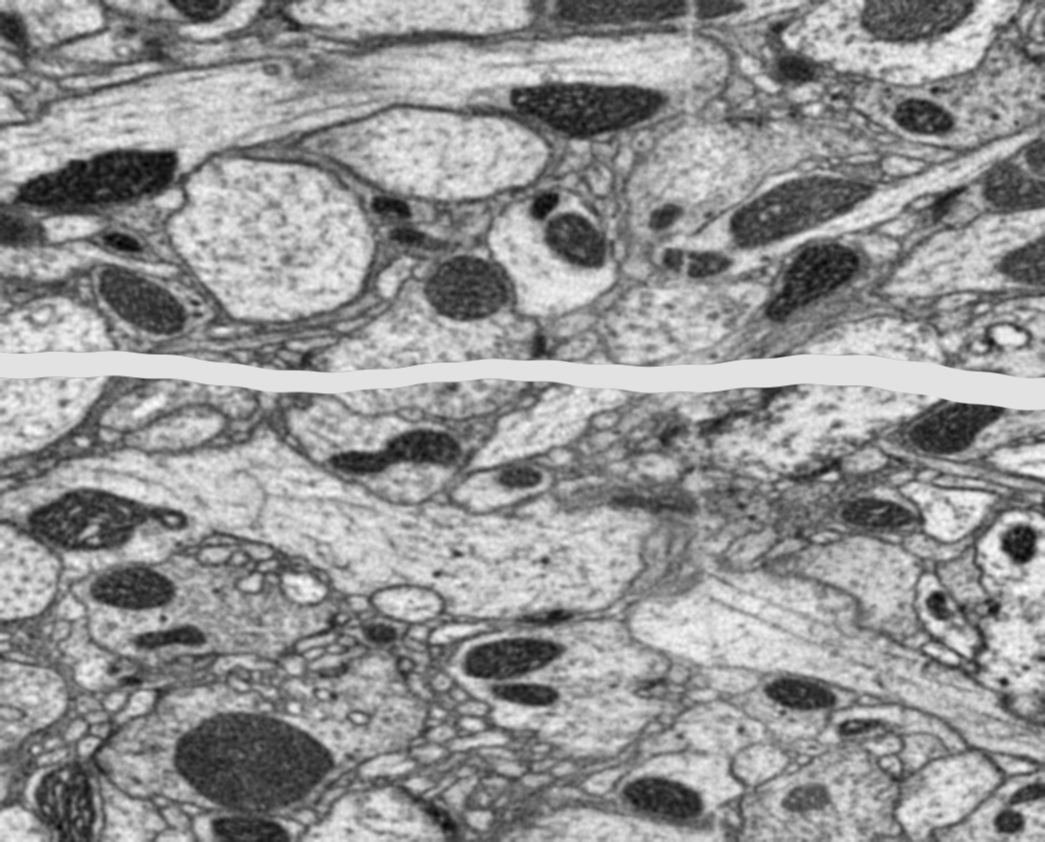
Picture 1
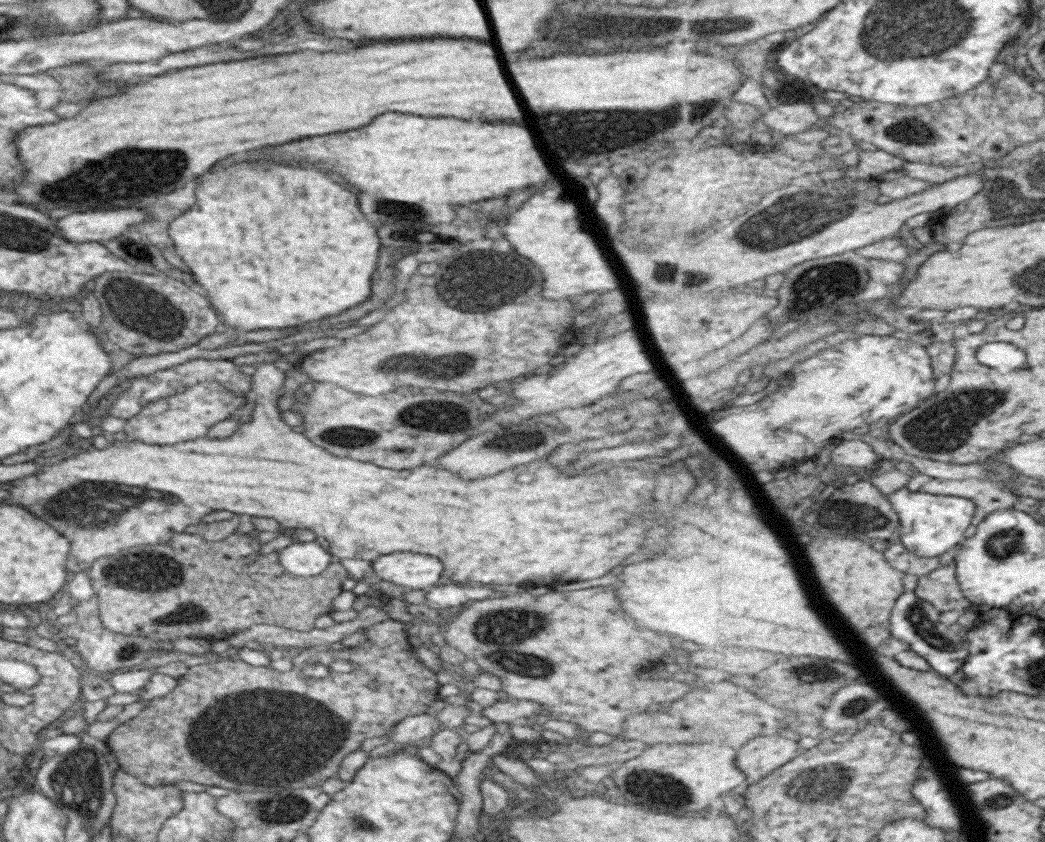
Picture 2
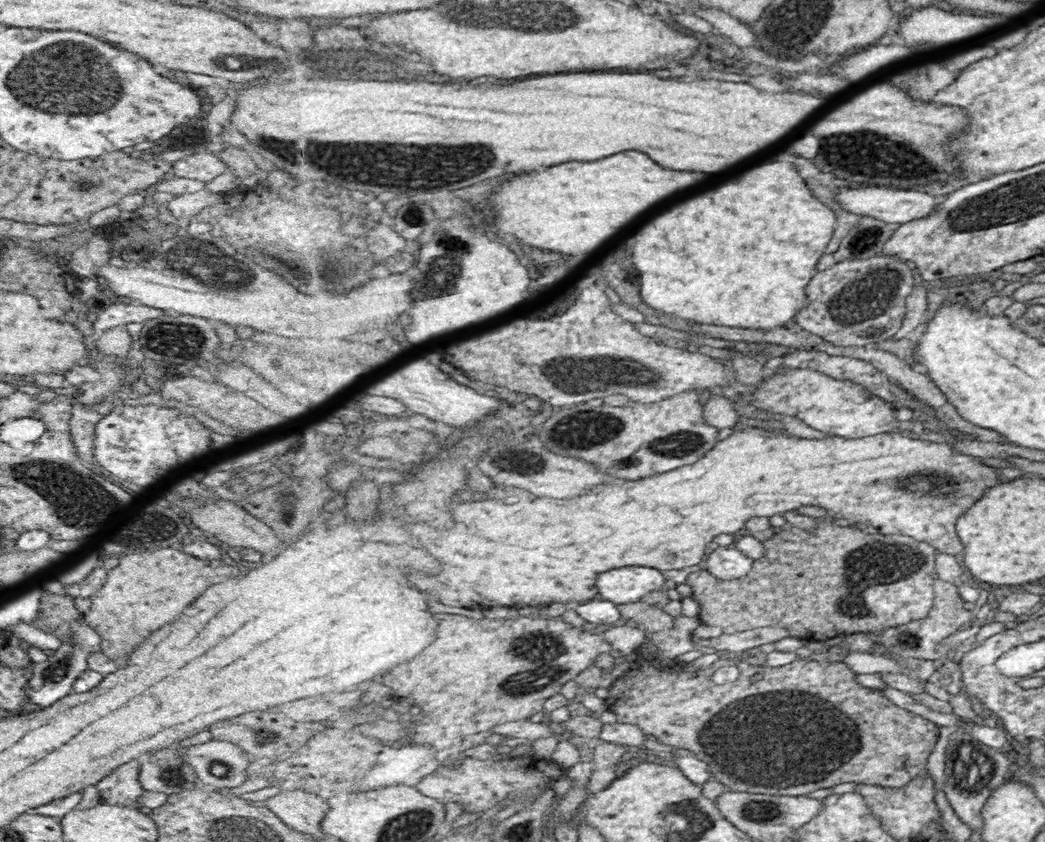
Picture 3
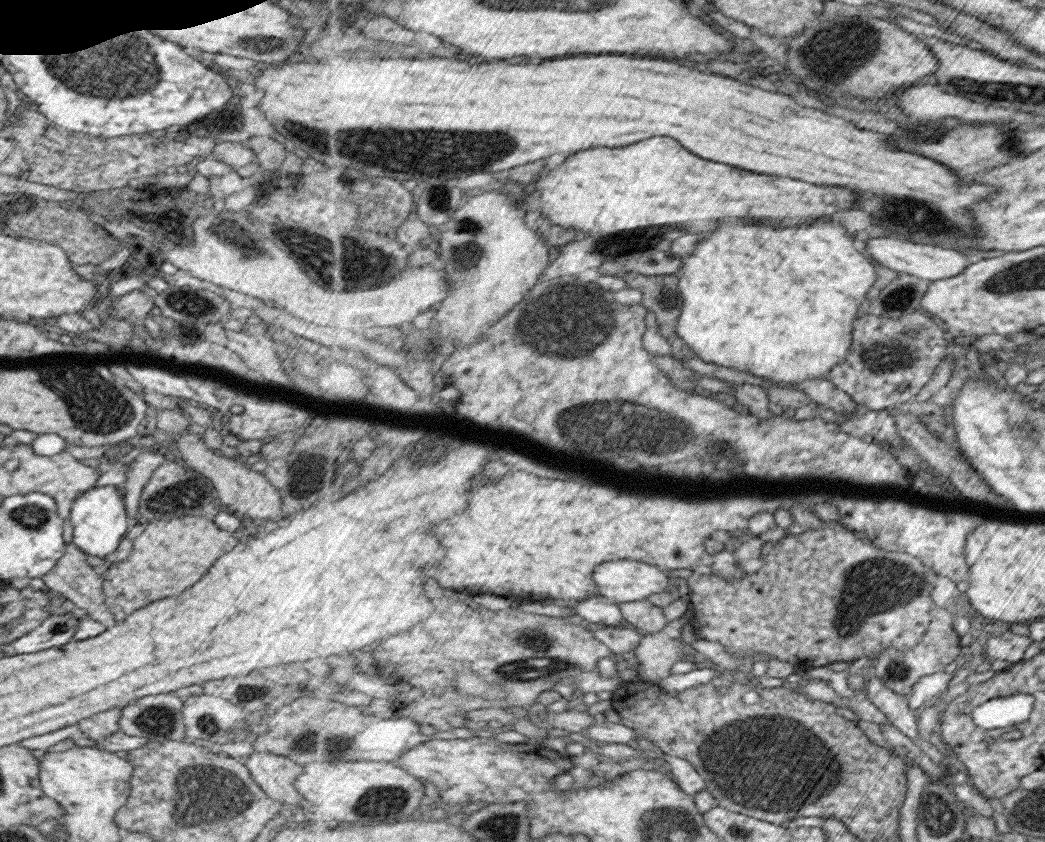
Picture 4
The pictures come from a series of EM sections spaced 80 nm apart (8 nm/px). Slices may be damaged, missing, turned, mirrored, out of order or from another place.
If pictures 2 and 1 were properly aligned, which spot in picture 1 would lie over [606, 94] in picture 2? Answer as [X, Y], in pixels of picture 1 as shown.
[618, 70]

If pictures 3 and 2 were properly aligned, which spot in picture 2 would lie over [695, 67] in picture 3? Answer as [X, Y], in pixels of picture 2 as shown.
[316, 36]

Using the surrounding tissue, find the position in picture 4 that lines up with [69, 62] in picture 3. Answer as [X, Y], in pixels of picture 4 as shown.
[114, 44]

